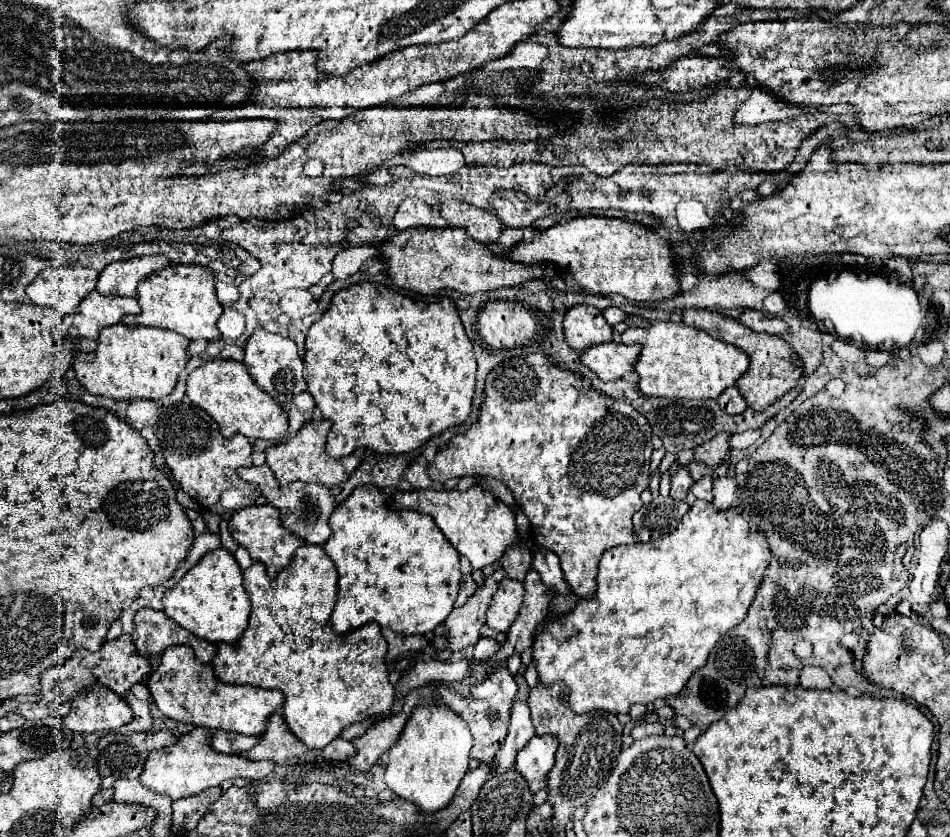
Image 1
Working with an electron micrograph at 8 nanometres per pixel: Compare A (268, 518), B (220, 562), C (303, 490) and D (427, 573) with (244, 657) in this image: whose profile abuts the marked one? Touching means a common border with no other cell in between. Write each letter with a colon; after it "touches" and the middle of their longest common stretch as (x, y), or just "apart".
A: touches (282, 568)
B: touches (249, 613)
C: touches (313, 543)
D: touches (336, 600)

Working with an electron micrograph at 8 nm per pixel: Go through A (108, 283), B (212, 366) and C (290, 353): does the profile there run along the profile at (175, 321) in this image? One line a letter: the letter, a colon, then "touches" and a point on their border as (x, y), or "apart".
A: touches (149, 275)
B: apart
C: apart

